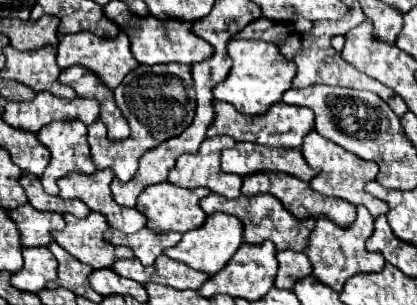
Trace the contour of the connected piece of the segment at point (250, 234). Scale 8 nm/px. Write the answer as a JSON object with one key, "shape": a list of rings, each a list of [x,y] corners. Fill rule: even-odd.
{"shape":[[[209,194],[207,198],[203,198],[199,202],[201,210],[209,216],[215,212],[225,212],[225,214],[233,214],[235,218],[241,220],[243,224],[243,242],[247,244],[263,244],[265,240],[273,242],[277,250],[297,250],[303,252],[309,244],[309,234],[315,228],[315,220],[309,218],[307,222],[297,222],[295,218],[291,218],[291,214],[287,210],[283,210],[281,202],[277,202],[277,198],[269,196],[269,194],[257,194],[257,196],[239,196],[235,200],[227,200],[221,198],[219,194]]]}

